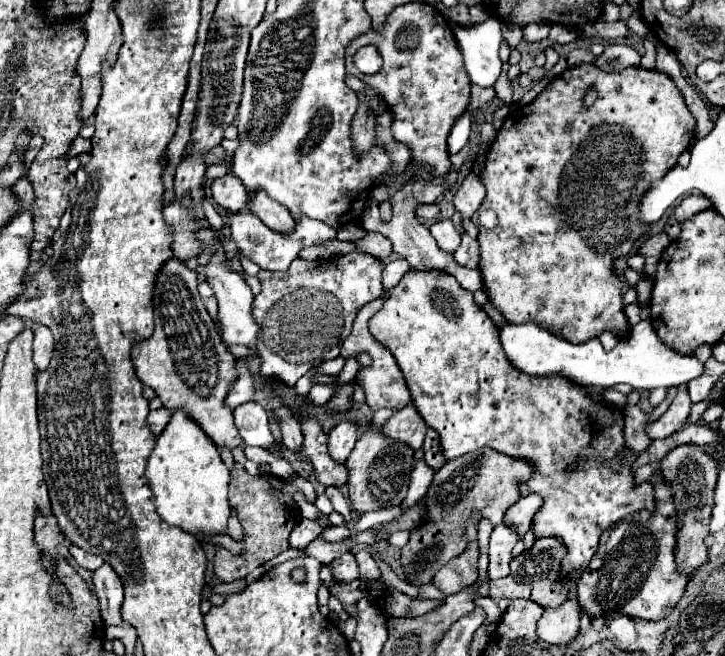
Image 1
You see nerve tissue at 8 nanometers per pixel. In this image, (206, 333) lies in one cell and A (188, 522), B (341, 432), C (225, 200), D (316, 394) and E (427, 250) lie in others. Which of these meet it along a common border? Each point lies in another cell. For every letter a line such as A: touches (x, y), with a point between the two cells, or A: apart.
A: touches (197, 426)
B: apart
C: apart
D: apart
E: apart

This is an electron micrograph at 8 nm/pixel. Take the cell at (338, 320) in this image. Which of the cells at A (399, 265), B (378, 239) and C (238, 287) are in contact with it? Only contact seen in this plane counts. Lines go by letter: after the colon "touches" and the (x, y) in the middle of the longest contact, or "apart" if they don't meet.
A: touches (381, 279)
B: touches (370, 255)
C: touches (255, 322)

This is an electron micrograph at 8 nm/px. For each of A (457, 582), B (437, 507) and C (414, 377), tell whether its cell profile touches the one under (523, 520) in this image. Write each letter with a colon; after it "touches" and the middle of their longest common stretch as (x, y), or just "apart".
A: apart
B: touches (508, 508)
C: touches (538, 508)

